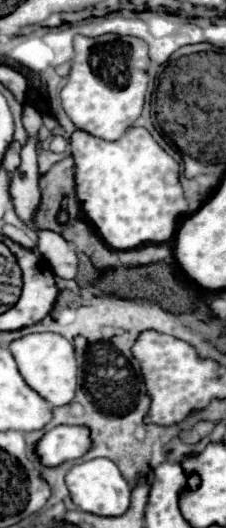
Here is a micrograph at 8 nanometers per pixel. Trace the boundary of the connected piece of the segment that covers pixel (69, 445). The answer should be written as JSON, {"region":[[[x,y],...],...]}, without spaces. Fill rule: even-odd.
{"region":[[[57,425],[35,445],[35,453],[39,455],[43,467],[57,467],[65,461],[79,459],[89,449],[89,429],[79,425]]]}

